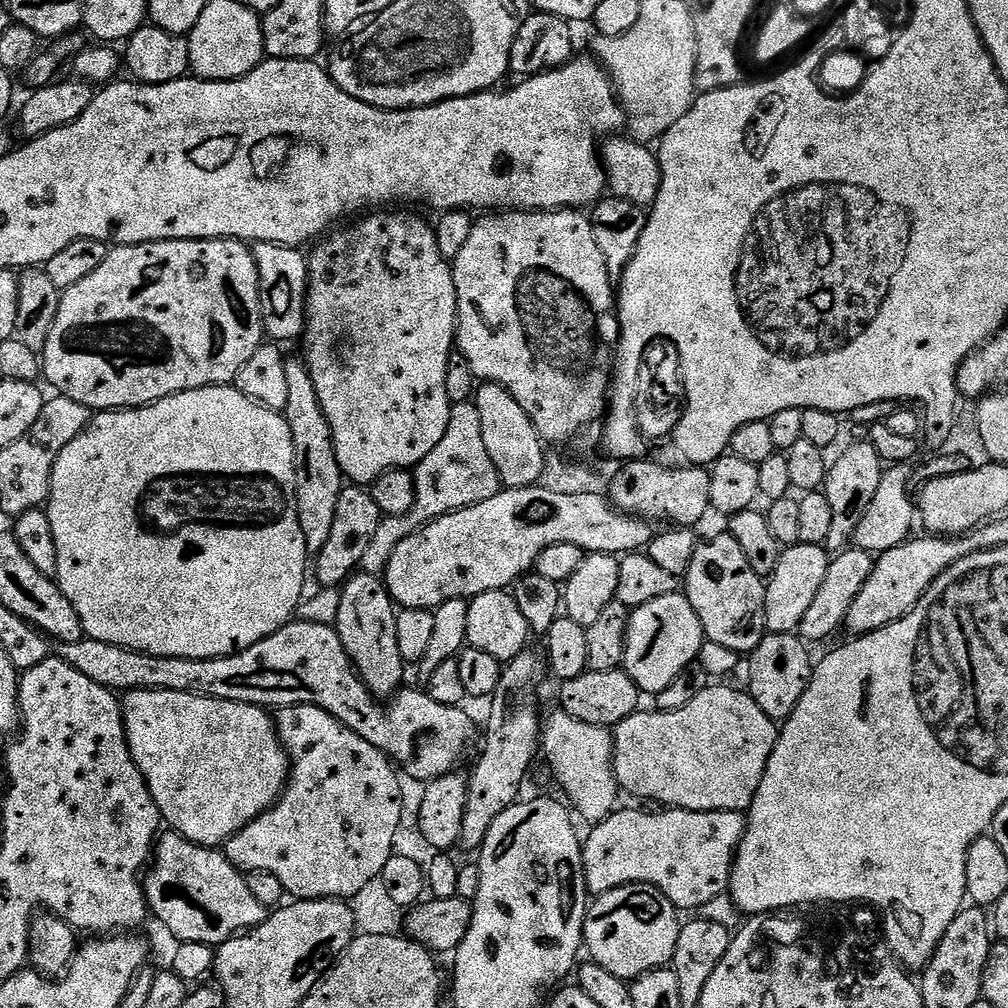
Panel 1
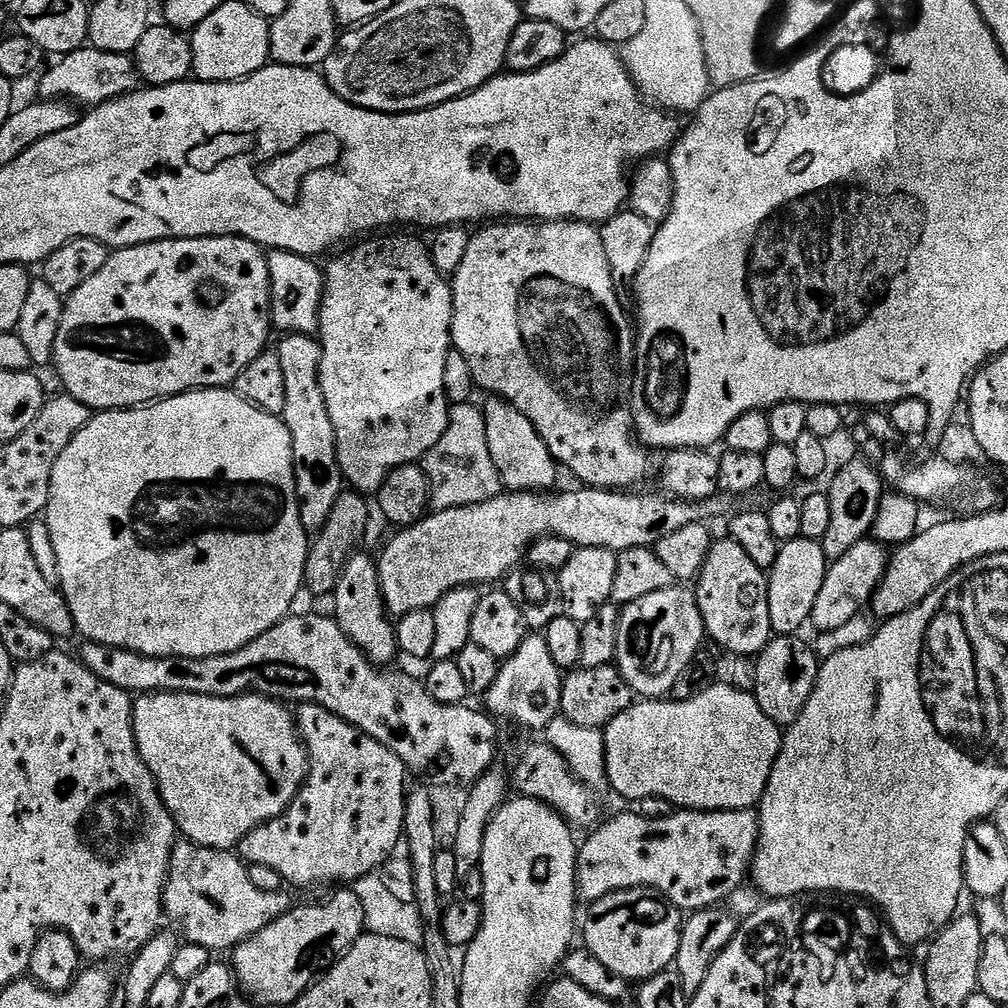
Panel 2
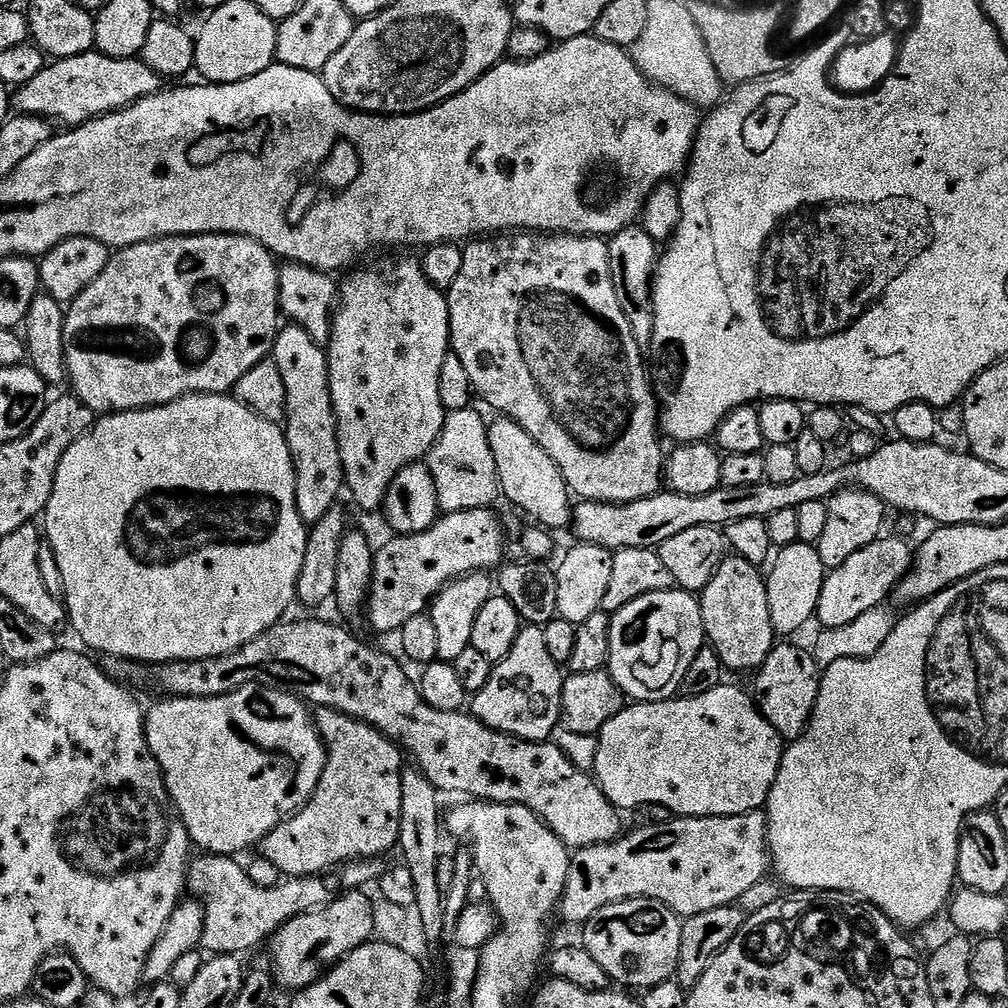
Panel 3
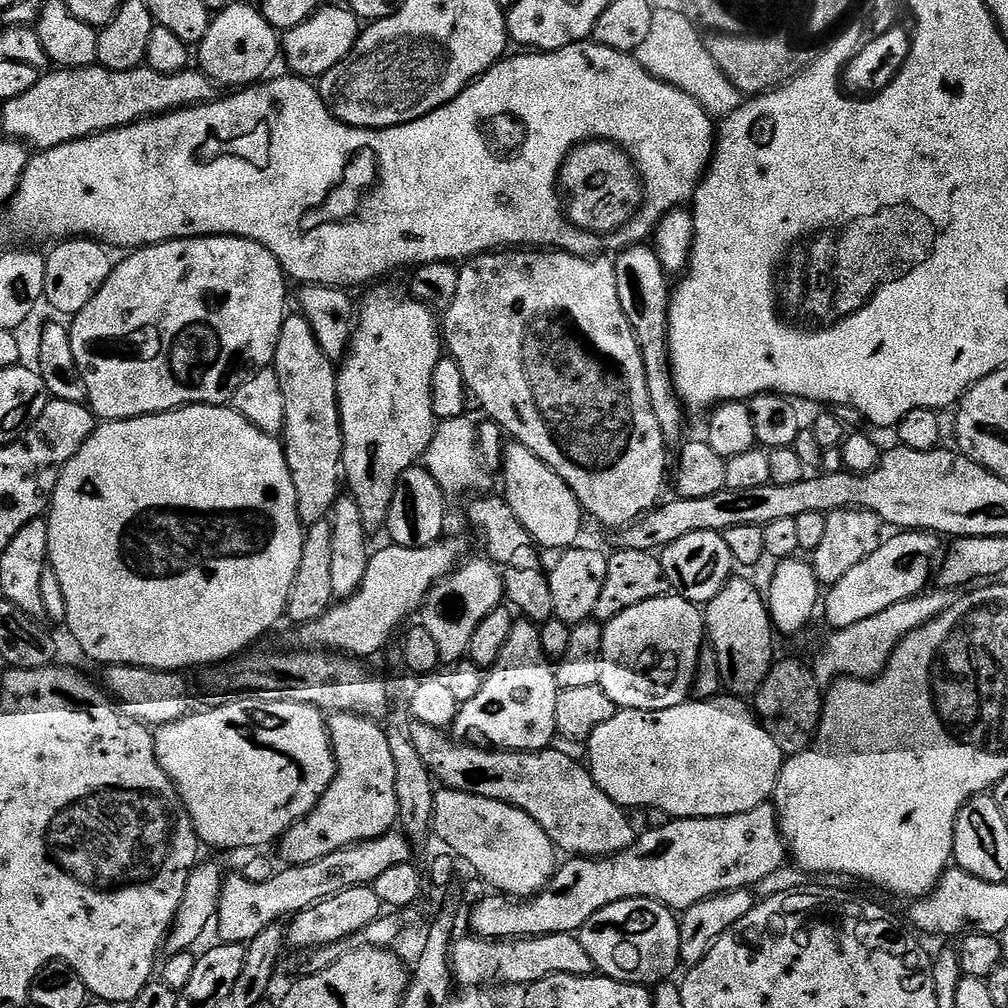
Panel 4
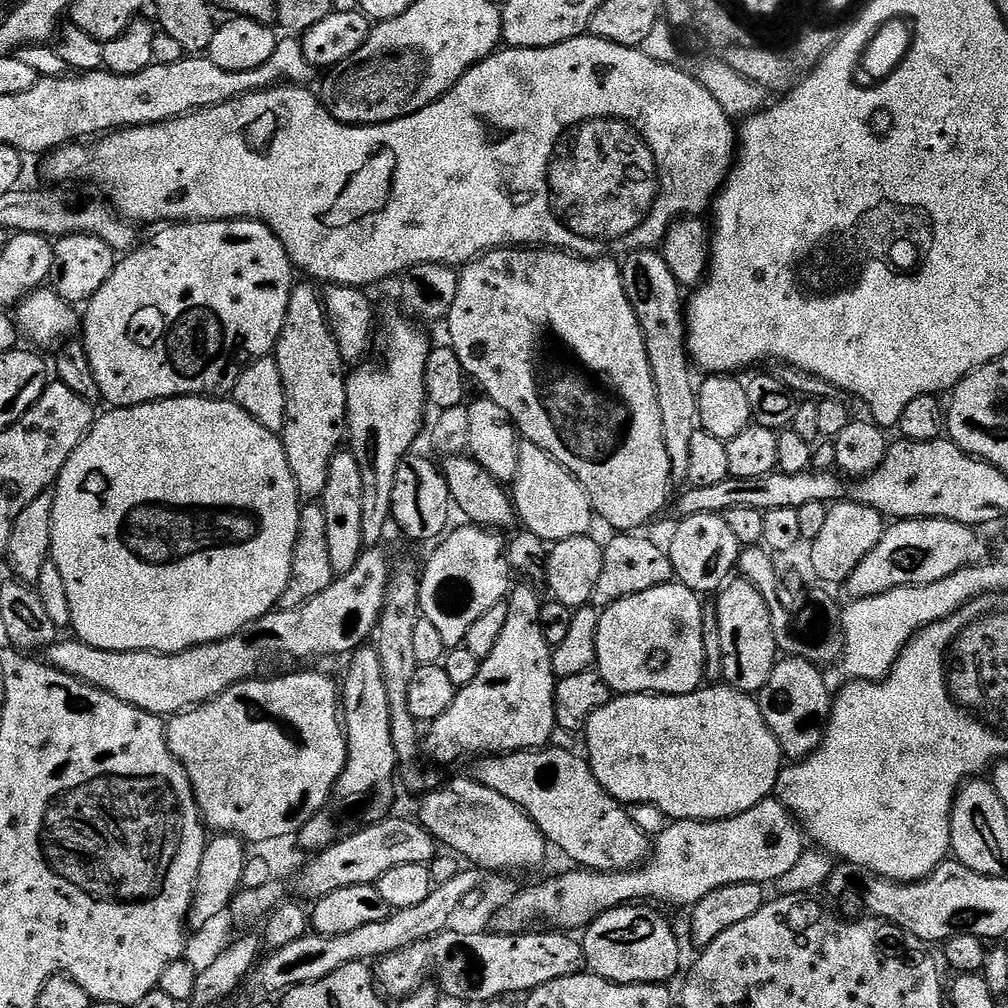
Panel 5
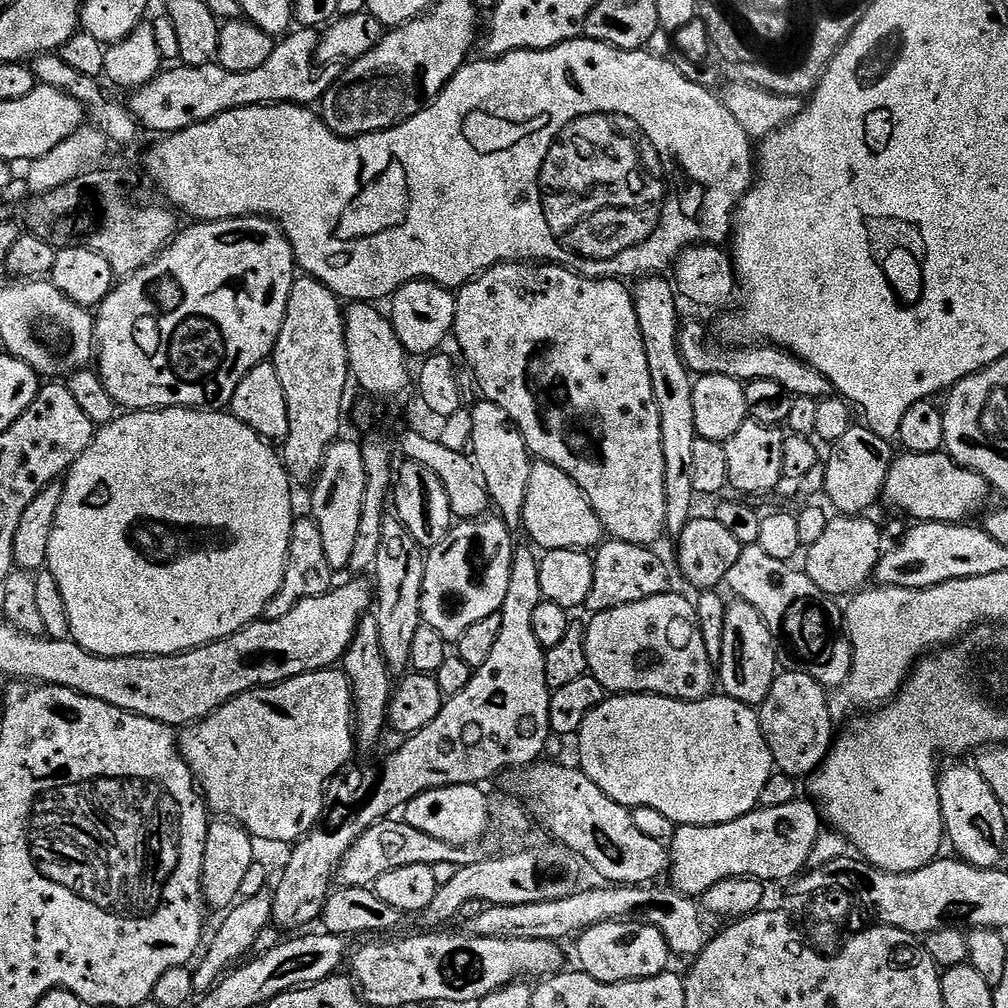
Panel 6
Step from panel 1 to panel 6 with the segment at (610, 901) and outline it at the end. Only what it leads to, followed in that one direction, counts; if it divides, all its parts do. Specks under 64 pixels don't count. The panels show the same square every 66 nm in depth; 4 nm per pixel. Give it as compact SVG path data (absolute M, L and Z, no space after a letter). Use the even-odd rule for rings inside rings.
M640 918L607 920L596 924L593 928L579 933L576 942L579 967L598 982L617 984L627 980L641 980L658 976L669 967L670 953L666 938L653 924Z

